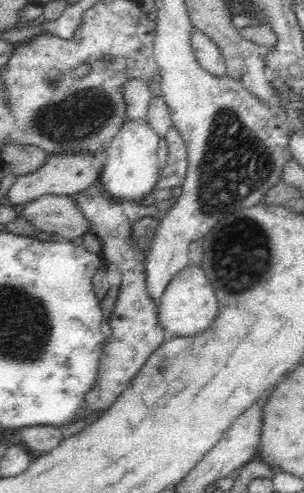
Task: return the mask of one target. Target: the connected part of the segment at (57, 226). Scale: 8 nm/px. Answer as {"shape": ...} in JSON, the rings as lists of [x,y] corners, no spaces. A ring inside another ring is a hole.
{"shape":[[[41,196],[25,204],[21,214],[40,233],[76,239],[89,232],[88,221],[72,196]]]}

